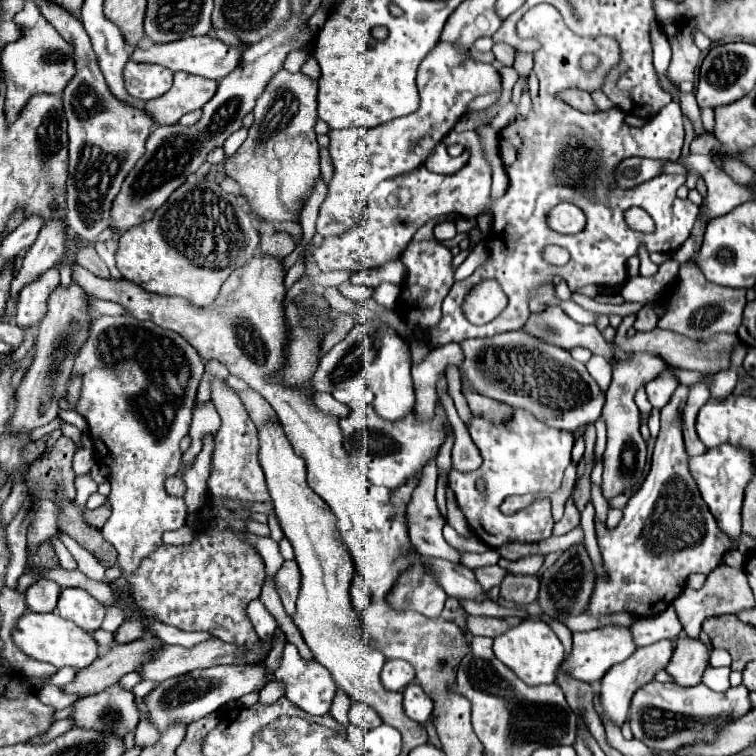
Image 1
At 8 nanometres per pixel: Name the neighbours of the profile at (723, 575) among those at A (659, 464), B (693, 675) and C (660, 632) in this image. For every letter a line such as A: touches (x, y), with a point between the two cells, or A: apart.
A: touches (678, 595)
B: touches (690, 638)
C: touches (678, 618)

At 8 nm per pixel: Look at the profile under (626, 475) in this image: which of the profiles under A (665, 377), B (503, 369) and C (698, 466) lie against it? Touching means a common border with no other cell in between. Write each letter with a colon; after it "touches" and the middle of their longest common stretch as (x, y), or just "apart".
A: touches (654, 377)
B: touches (604, 403)
C: apart

